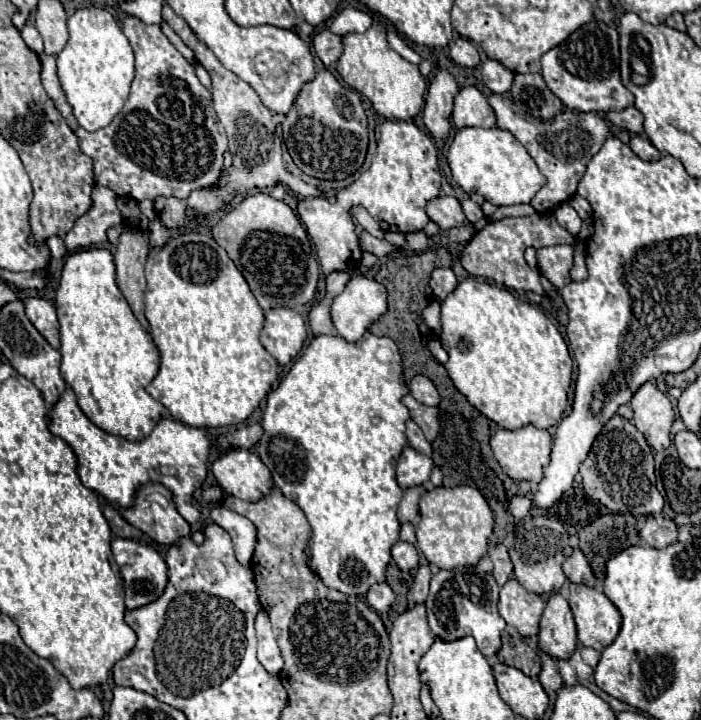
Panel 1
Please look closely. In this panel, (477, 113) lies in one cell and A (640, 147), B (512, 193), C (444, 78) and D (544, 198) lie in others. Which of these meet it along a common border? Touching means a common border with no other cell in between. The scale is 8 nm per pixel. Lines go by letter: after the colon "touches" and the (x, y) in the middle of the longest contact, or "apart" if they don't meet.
A: apart
B: touches (478, 127)
C: touches (453, 105)
D: touches (493, 110)

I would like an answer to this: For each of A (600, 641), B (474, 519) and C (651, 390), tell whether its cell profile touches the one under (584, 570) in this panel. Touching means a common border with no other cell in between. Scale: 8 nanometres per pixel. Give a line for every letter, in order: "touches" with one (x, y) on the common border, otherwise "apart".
A: touches (584, 584)
B: apart
C: apart

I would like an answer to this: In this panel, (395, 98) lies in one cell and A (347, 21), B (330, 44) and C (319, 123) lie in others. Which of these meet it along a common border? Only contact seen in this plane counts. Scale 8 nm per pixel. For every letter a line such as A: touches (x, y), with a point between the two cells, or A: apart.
A: touches (358, 32)
B: touches (341, 53)
C: touches (348, 84)

